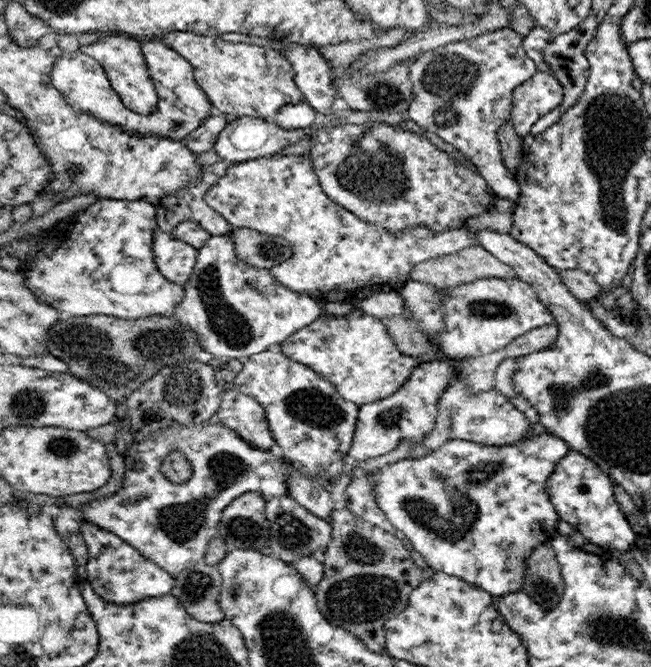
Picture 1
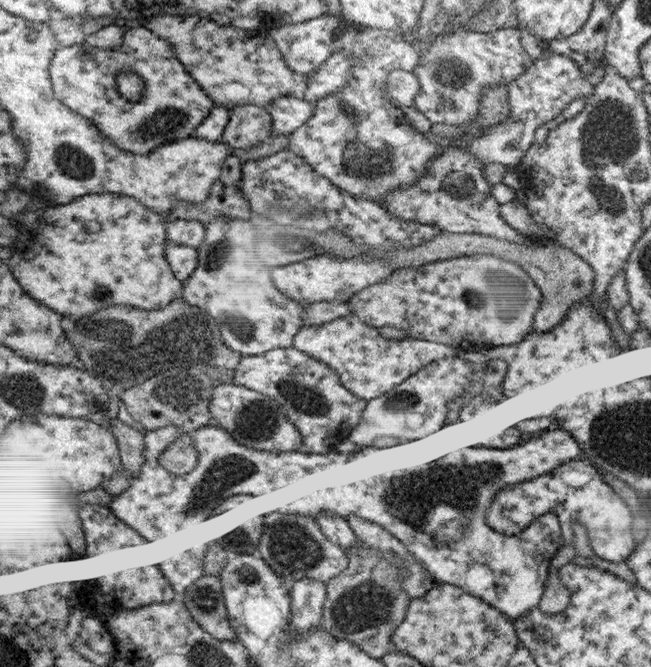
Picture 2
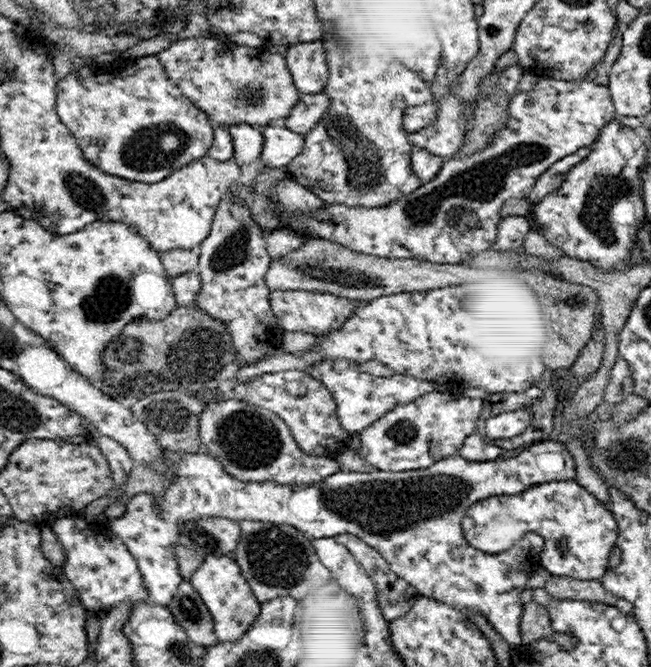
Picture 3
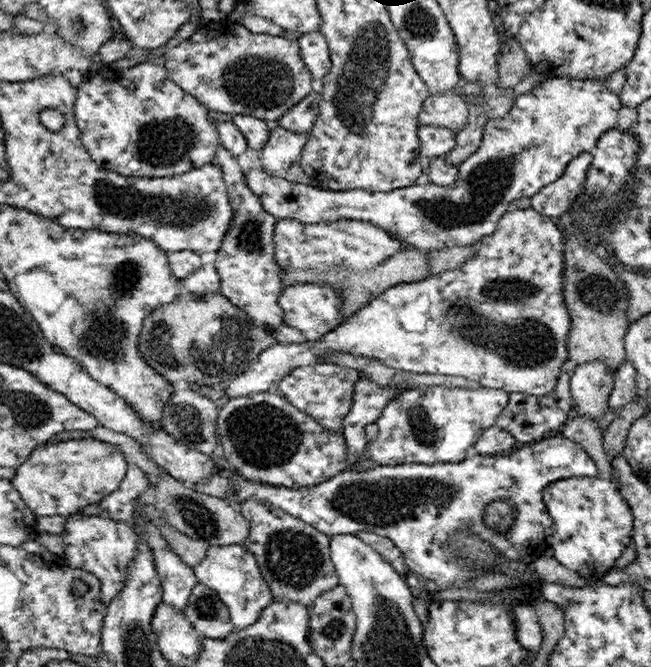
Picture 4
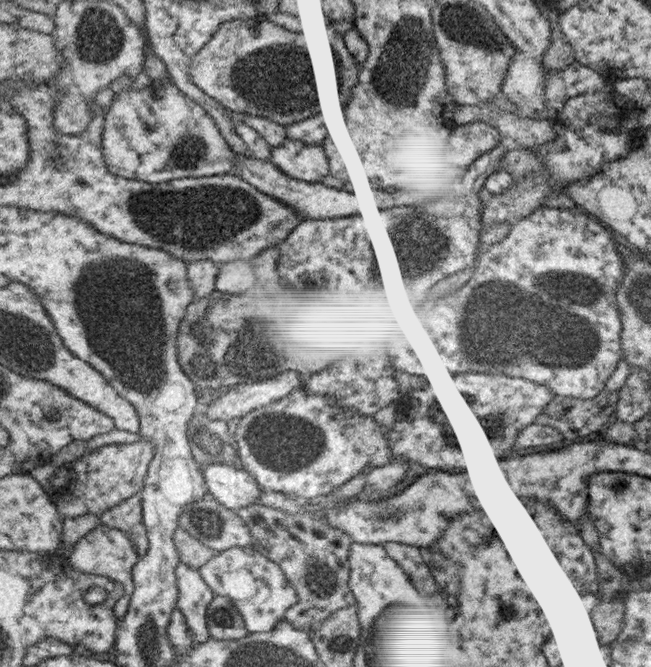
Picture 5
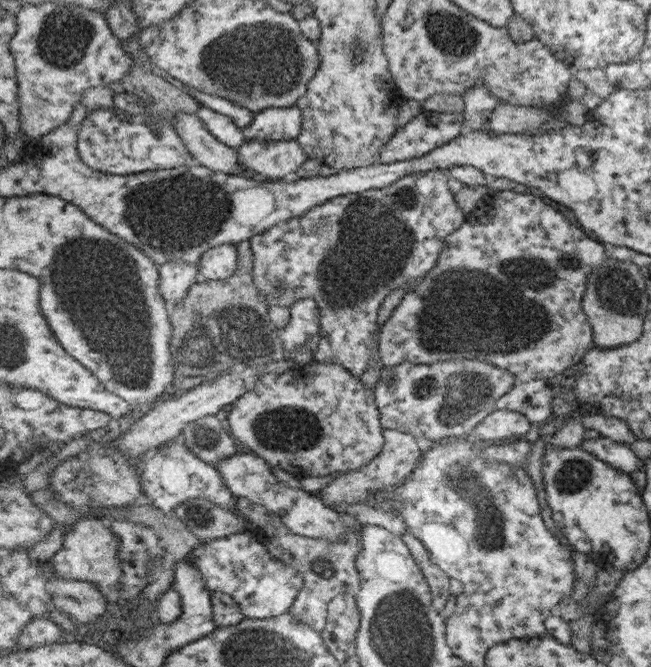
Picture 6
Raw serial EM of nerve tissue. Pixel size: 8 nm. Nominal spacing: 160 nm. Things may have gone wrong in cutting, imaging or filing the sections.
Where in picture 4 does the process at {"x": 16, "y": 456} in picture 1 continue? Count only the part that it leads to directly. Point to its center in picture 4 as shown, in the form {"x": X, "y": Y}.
{"x": 64, "y": 479}

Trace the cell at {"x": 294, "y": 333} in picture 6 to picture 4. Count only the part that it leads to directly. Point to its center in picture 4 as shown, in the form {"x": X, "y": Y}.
{"x": 317, "y": 311}

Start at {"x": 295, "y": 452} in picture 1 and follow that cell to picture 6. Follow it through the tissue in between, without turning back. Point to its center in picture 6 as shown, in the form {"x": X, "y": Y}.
{"x": 350, "y": 255}

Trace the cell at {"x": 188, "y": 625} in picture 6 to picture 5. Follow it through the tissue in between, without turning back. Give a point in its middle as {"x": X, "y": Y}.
{"x": 197, "y": 597}

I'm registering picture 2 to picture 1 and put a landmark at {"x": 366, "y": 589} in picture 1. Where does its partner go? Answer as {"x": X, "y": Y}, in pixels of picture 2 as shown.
{"x": 369, "y": 600}

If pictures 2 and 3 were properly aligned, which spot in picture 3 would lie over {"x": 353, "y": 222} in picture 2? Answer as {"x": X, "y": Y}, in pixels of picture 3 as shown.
{"x": 349, "y": 249}

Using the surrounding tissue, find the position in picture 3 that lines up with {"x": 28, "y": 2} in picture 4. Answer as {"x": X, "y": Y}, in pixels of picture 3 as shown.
{"x": 20, "y": 7}

